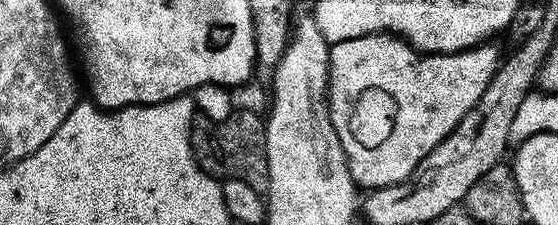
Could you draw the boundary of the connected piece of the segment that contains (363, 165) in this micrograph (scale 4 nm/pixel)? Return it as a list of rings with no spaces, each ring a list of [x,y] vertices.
[[[368,33],[355,39],[346,41],[334,41],[329,47],[329,82],[327,84],[327,104],[329,106],[329,118],[335,127],[335,135],[339,135],[339,143],[345,152],[345,158],[349,164],[349,170],[354,182],[366,190],[372,191],[381,189],[385,185],[397,185],[400,181],[408,181],[413,176],[417,165],[425,158],[428,153],[441,142],[444,137],[479,103],[483,91],[491,83],[491,79],[497,74],[499,56],[493,43],[482,43],[472,49],[465,49],[461,53],[430,53],[422,55],[414,49],[408,41],[391,33]]]

